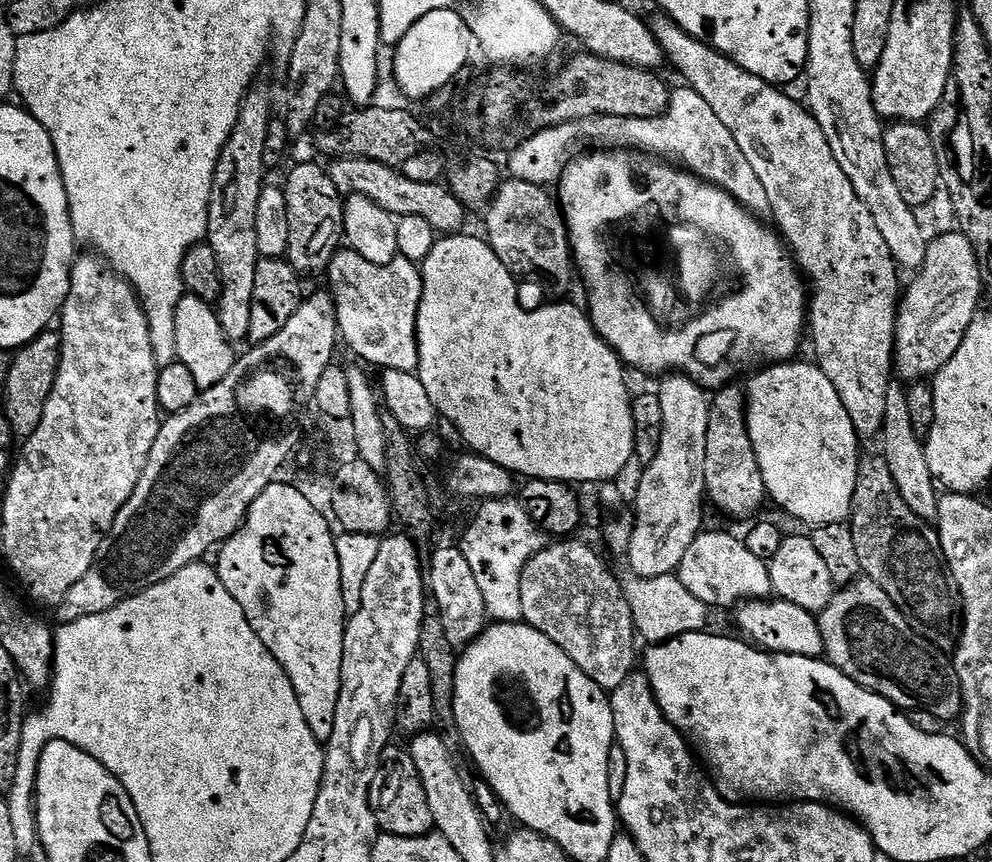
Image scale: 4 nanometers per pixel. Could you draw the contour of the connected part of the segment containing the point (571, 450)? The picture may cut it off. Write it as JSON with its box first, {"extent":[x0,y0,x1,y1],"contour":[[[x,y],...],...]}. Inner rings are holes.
{"extent":[416,234,636,485],"contour":[[[469,234],[444,236],[431,245],[428,257],[422,261],[424,285],[416,323],[416,341],[420,351],[418,375],[422,386],[426,386],[426,394],[430,394],[430,402],[434,402],[437,413],[444,416],[456,427],[456,432],[469,444],[471,451],[478,456],[490,458],[498,466],[517,477],[533,480],[562,480],[565,484],[599,485],[601,482],[612,482],[624,472],[628,463],[633,463],[636,447],[634,446],[634,424],[632,418],[632,396],[628,392],[628,384],[624,381],[625,365],[609,344],[603,340],[592,324],[589,313],[576,304],[568,302],[548,302],[545,308],[536,308],[527,312],[520,305],[520,296],[516,293],[518,281],[515,276],[502,266],[498,254],[489,246],[487,239]]]}

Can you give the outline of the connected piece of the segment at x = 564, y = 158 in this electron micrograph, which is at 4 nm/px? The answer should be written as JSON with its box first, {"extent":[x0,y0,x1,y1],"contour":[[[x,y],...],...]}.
{"extent":[508,84,772,219],"contour":[[[685,84],[679,87],[669,93],[667,110],[657,118],[586,116],[531,133],[517,148],[511,149],[509,156],[512,157],[508,160],[508,168],[512,172],[509,173],[522,182],[550,186],[559,181],[564,167],[573,159],[574,153],[585,149],[582,147],[588,144],[592,145],[586,147],[607,151],[632,150],[632,147],[638,145],[652,150],[656,155],[653,157],[663,158],[692,175],[699,176],[707,184],[721,188],[755,217],[771,219],[772,207],[766,190],[730,130],[719,121],[718,114],[714,113],[710,104],[697,91]]]}

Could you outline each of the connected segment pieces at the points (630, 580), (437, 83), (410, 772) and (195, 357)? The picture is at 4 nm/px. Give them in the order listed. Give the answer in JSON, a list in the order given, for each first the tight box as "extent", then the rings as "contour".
[{"extent":[618,570,708,643],"contour":[[[624,570],[624,573],[619,573],[618,579],[623,596],[630,606],[637,635],[642,640],[648,640],[647,643],[663,643],[683,633],[703,631],[708,626],[708,605],[690,594],[680,581],[679,575],[672,573],[644,579],[640,575],[634,575],[631,570]]]},{"extent":[392,8,474,102],"contour":[[[452,8],[434,10],[410,30],[395,45],[396,57],[392,60],[392,72],[396,75],[396,84],[412,100],[424,102],[439,87],[457,79],[468,60],[468,51],[474,48],[474,37],[464,21],[463,15]]]},{"extent":[372,746,434,836],"contour":[[[395,746],[384,749],[376,777],[372,783],[372,813],[376,827],[390,836],[427,836],[434,828],[434,814],[430,814],[430,802],[426,790],[422,790],[422,778],[418,778],[418,766],[414,766],[411,751]]]},{"extent":[174,294,237,389],"contour":[[[185,294],[174,310],[174,342],[176,358],[179,364],[190,370],[191,377],[200,389],[213,388],[230,374],[237,362],[233,341],[222,330],[220,320],[216,317],[215,307],[209,301]]]}]

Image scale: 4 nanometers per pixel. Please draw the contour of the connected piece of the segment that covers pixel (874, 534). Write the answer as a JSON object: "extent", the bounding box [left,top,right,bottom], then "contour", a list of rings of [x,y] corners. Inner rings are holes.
{"extent":[850,455,964,649],"contour":[[[883,455],[860,457],[850,523],[861,573],[890,594],[890,602],[935,648],[955,649],[964,626],[964,603],[958,582],[954,582],[946,562],[940,535],[929,521],[918,518],[906,506]]]}

